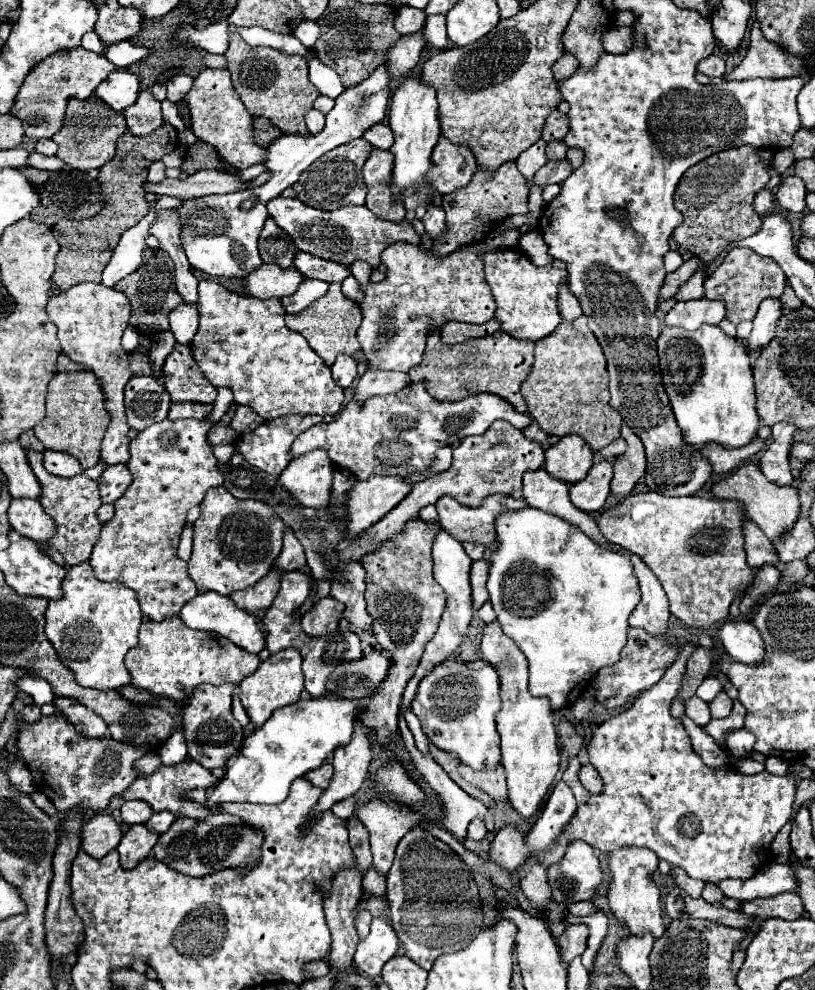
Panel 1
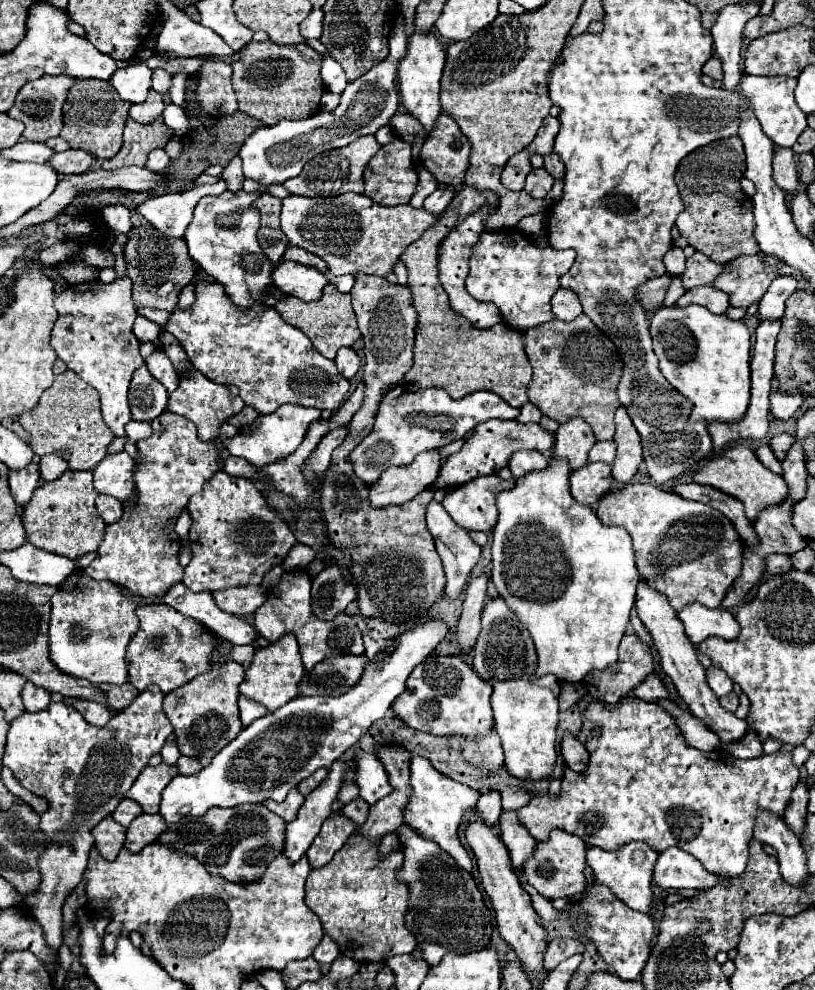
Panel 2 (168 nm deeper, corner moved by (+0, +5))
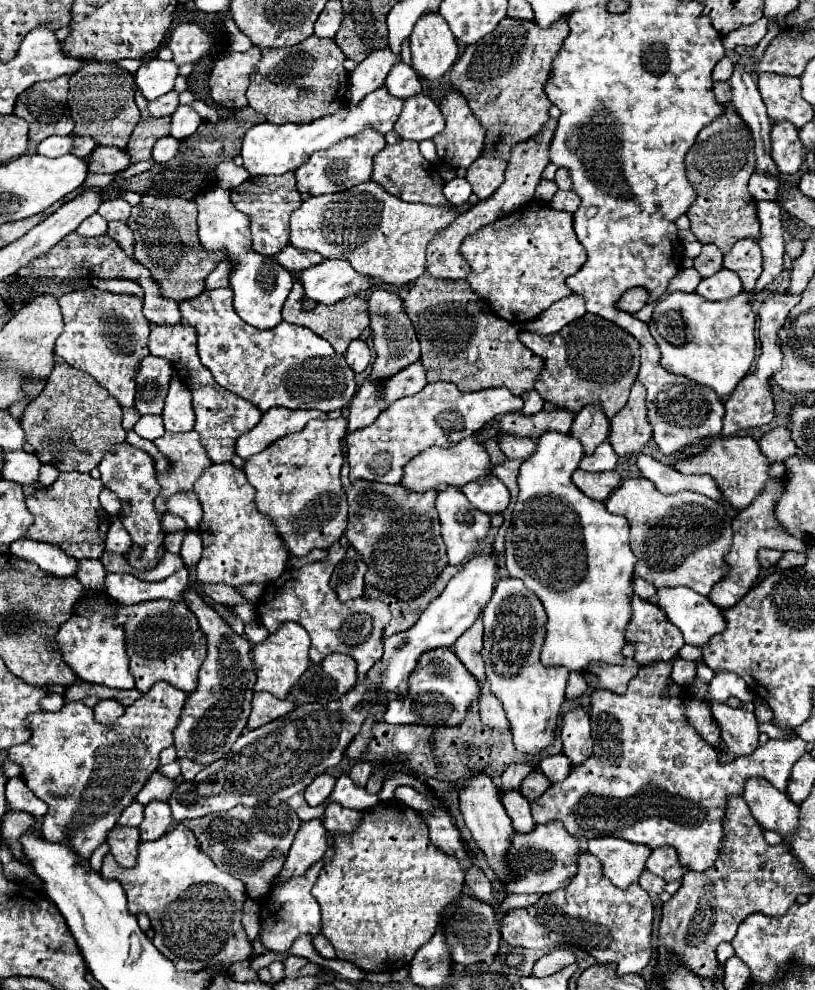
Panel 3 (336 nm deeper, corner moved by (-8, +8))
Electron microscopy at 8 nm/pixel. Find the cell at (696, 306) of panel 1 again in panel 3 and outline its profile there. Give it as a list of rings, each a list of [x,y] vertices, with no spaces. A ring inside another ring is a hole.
[[[722,268],[720,272],[704,278],[698,284],[696,292],[700,296],[704,296],[706,300],[726,300],[726,298],[732,298],[742,292],[742,282],[736,272]]]

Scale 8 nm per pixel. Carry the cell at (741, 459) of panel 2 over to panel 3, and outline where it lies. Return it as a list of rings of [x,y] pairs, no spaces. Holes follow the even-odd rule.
[[[750,436],[714,438],[714,442],[702,452],[708,452],[706,460],[704,456],[692,456],[690,460],[702,460],[702,474],[712,476],[712,480],[718,484],[718,490],[722,492],[722,498],[736,510],[744,510],[762,492],[764,484],[770,480],[768,460],[764,460],[758,442]]]

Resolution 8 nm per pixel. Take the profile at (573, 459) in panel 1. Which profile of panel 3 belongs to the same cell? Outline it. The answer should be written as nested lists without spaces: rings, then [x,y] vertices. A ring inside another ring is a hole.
[[[588,404],[576,414],[570,434],[582,442],[584,454],[592,454],[596,446],[606,440],[608,428],[610,428],[610,420],[606,418],[604,410],[596,404]]]

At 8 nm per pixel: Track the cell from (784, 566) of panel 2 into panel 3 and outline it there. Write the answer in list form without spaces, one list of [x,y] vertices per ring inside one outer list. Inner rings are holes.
[[[764,548],[764,550],[758,552],[758,562],[760,562],[760,566],[764,570],[768,570],[768,568],[774,568],[774,564],[776,564],[776,560],[780,560],[780,556],[782,556],[780,550],[768,550],[768,548]]]

